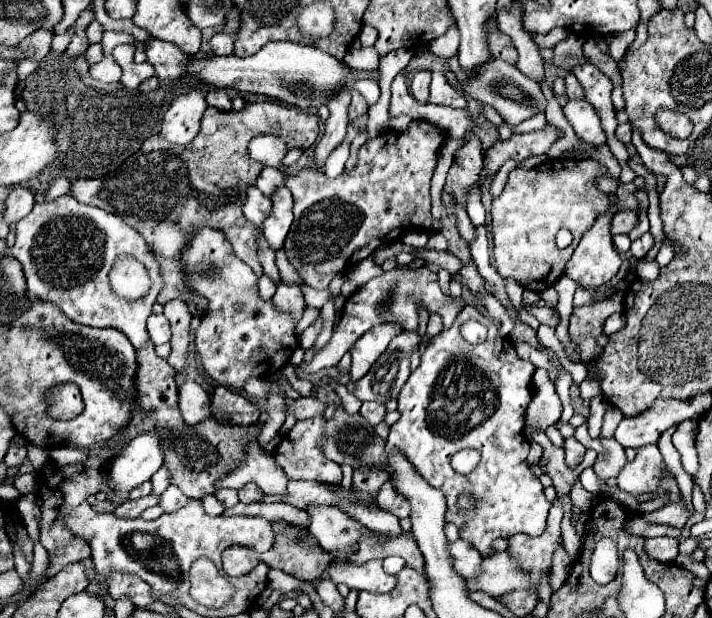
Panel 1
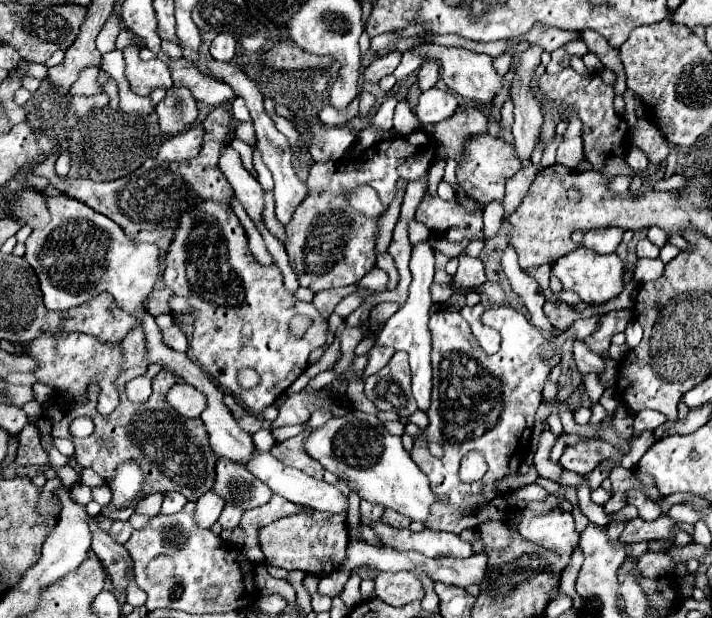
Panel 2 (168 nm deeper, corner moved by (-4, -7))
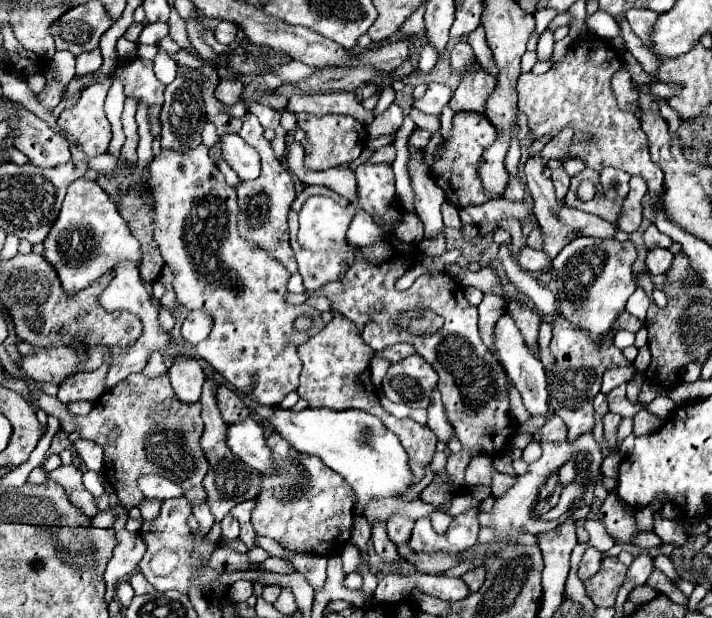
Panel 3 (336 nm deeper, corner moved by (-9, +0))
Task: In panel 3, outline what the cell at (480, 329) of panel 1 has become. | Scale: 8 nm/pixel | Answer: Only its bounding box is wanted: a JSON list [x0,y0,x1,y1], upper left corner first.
[494,314,548,418]

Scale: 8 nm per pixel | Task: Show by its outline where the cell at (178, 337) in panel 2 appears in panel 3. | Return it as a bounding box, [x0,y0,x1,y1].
[182,310,214,344]

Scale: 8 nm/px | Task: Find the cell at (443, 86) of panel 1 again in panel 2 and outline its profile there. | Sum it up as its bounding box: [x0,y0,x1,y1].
[415,87,459,125]

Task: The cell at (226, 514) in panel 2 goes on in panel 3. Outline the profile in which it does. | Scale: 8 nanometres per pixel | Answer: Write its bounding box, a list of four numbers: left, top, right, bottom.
[220,514,238,540]

